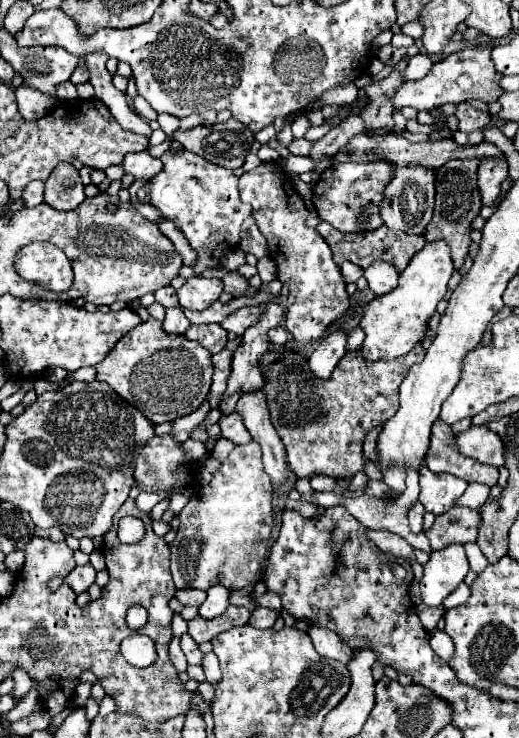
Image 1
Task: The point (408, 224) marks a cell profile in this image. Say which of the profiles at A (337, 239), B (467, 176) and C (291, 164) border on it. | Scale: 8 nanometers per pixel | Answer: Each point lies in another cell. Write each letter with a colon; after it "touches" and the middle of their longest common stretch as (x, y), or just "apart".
A: touches (402, 231)
B: touches (434, 202)
C: apart

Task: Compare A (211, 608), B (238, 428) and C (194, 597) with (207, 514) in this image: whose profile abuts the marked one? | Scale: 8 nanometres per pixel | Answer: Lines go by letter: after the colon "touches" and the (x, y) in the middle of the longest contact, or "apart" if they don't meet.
A: touches (220, 584)
B: touches (243, 444)
C: touches (193, 588)

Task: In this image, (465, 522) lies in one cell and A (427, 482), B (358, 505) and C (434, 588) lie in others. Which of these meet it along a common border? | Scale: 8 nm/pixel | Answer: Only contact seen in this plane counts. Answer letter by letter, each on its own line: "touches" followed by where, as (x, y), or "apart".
A: touches (445, 512)
B: touches (428, 540)
C: touches (448, 545)

